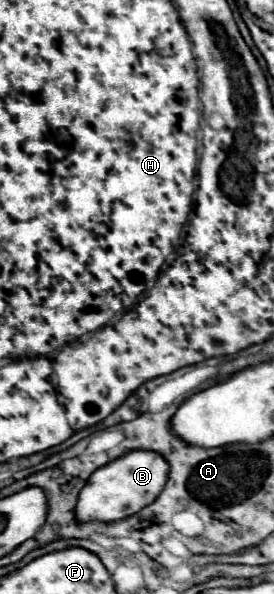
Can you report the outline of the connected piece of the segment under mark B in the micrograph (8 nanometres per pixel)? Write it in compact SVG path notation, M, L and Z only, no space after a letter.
M128 452L128 456L120 456L120 460L112 460L104 468L98 468L80 490L76 504L76 522L118 522L128 518L130 514L140 512L148 504L152 504L162 492L168 480L168 464L164 464L162 456L156 452Z

